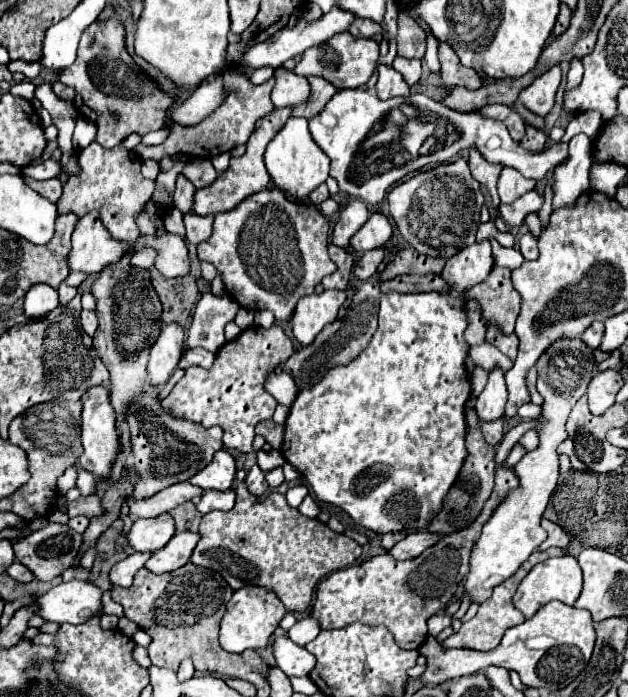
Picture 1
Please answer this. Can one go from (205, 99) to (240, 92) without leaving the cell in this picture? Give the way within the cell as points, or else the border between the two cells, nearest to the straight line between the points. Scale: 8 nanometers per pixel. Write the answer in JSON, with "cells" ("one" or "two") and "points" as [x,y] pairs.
{"cells":"two","points":[[169,124],[192,127],[202,123],[209,115],[212,115],[223,104],[223,101],[225,101],[230,93],[230,90],[226,88],[223,75]]}

